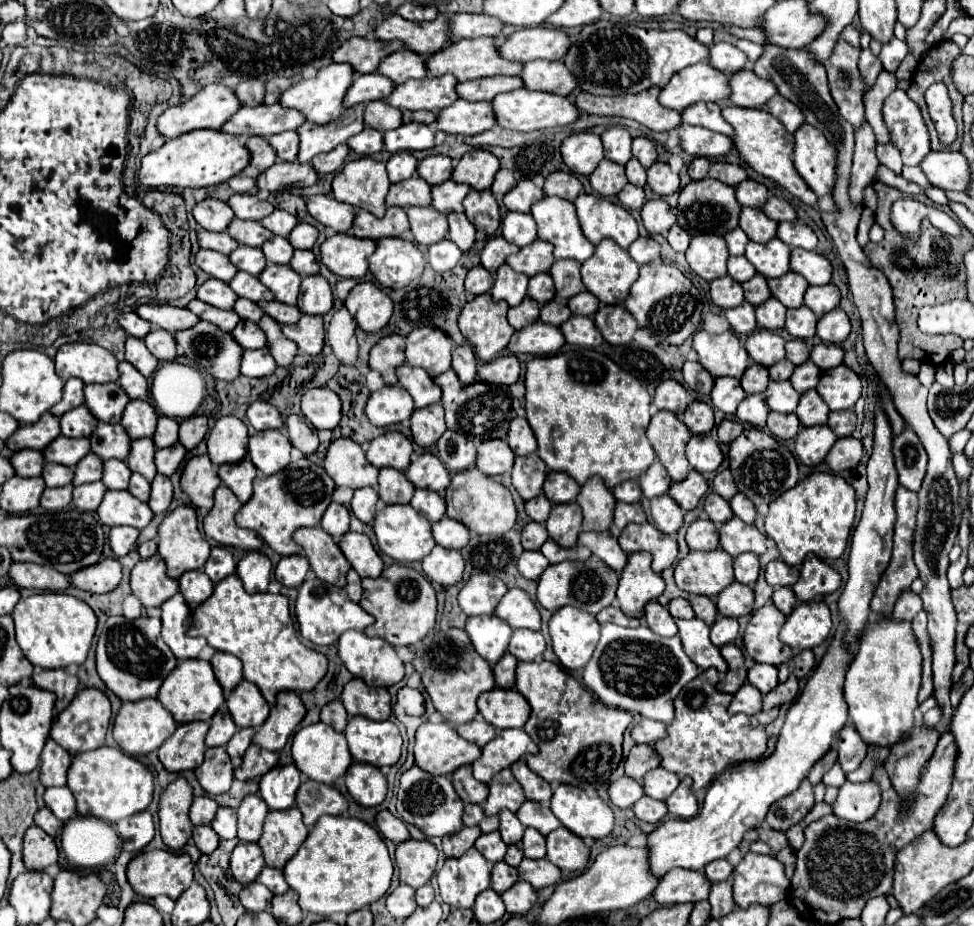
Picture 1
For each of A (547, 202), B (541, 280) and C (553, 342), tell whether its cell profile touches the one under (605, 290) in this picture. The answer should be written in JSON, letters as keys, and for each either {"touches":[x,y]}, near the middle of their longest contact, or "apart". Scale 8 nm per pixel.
{"A":{"touches":[591,254]},"B":"apart","C":"apart"}

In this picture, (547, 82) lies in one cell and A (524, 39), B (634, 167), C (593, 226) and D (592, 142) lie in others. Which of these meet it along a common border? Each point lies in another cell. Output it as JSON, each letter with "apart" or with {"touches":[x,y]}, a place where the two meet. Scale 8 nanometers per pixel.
{"A":{"touches":[543,60]},"B":"apart","C":"apart","D":"apart"}

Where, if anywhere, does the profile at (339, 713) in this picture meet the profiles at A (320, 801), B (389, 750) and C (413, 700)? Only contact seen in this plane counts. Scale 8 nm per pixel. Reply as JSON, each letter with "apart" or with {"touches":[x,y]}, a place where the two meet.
{"A":"apart","B":{"touches":[346,724]},"C":"apart"}

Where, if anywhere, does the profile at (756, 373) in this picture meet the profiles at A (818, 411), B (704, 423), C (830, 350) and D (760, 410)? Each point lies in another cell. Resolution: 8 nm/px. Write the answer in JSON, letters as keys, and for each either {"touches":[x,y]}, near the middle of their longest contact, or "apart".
{"A":"apart","B":"apart","C":"apart","D":{"touches":[755,393]}}

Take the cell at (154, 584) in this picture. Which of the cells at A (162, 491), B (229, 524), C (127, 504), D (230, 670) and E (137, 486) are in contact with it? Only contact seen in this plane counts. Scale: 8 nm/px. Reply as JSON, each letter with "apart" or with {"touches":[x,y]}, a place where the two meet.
{"A":"apart","B":"apart","C":"apart","D":"apart","E":"apart"}

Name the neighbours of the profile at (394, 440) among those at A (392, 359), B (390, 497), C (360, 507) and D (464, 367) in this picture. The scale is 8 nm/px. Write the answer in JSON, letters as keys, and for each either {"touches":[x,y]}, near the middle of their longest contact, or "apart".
{"A":"apart","B":{"touches":[392,468]},"C":"apart","D":"apart"}

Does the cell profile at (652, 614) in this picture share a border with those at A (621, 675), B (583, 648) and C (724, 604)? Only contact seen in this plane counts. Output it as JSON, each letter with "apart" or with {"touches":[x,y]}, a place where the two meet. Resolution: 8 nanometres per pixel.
{"A":{"touches":[658,633]},"B":"apart","C":"apart"}

